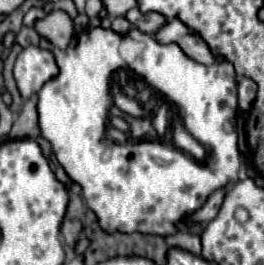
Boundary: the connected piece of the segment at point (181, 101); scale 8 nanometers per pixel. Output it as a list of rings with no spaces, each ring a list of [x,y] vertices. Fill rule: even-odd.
[[[102,26],[82,30],[72,36],[66,50],[54,50],[58,76],[48,80],[38,92],[40,130],[70,180],[82,186],[82,196],[104,232],[170,236],[176,234],[176,224],[202,208],[214,190],[238,182],[240,152],[236,132],[224,130],[226,122],[236,126],[238,100],[234,68],[226,60],[214,66],[200,66],[176,44],[160,44],[154,34],[144,34],[136,28],[126,34],[128,38],[142,46],[132,58],[122,52],[124,40],[116,42],[116,32]],[[120,68],[134,70],[148,86],[178,106],[184,128],[206,148],[204,162],[188,154],[166,166],[144,162],[142,144],[118,144],[110,140],[106,130],[108,110],[112,106],[110,80]]]

